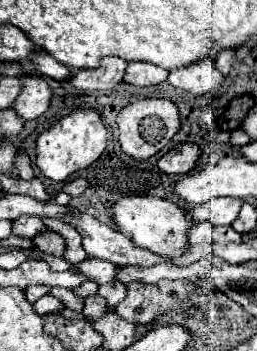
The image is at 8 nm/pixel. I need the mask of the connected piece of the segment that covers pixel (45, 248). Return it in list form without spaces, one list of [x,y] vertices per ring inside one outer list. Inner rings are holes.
[[[55,231],[41,233],[33,243],[37,245],[37,249],[41,249],[47,255],[63,255],[65,249],[65,239]]]

